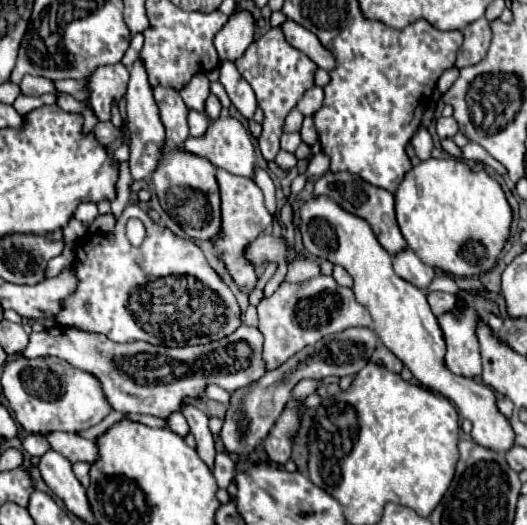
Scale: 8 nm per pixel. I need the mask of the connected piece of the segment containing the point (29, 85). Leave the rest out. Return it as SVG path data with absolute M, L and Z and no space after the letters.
M26 75L26 77L22 79L22 83L20 83L20 91L22 91L22 95L38 97L38 95L44 95L44 93L54 93L56 87L54 87L54 81L52 81L52 79Z

